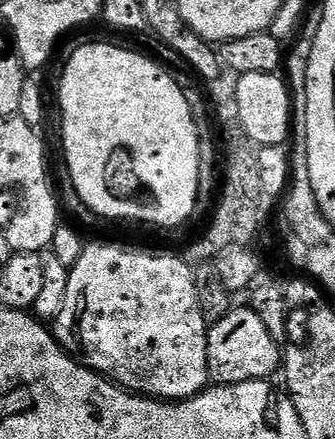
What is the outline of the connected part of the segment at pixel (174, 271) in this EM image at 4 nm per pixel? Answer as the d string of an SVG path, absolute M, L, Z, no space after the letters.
M97 242L86 245L83 256L79 256L76 264L69 267L67 280L67 296L63 303L63 312L59 312L56 322L52 323L51 333L65 353L77 359L81 365L94 370L102 378L129 391L130 394L139 394L146 398L156 398L167 402L182 402L194 398L210 385L209 369L207 368L207 336L209 335L207 323L203 312L199 308L199 296L195 292L195 270L186 264L184 257L173 254L144 254L141 250L124 250L121 246L104 246Z

